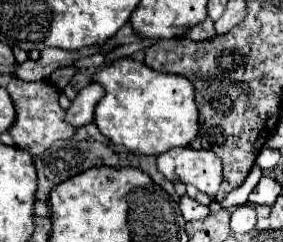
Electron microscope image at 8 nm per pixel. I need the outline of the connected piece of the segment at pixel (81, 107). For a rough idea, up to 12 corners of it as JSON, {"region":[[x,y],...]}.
{"region":[[89,84],[71,102],[65,120],[75,128],[93,120],[105,96],[101,84]]}

